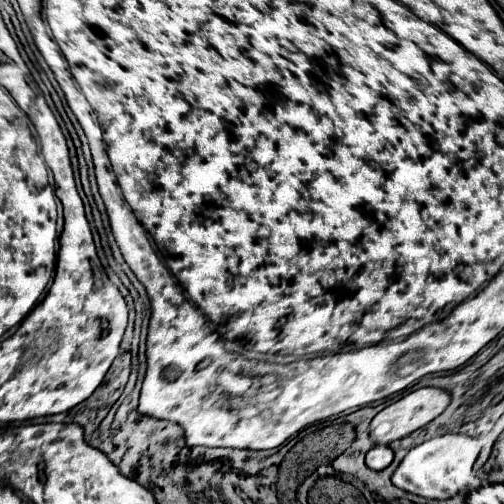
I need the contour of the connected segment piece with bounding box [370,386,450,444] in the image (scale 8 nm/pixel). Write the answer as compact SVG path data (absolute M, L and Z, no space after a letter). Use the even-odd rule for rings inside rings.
M428 386L428 388L420 388L420 390L414 390L410 394L406 394L404 398L400 398L398 402L386 406L382 412L378 412L370 424L370 440L374 444L390 444L394 440L400 440L408 434L412 434L414 430L426 426L428 422L432 422L436 416L440 416L446 406L450 404L450 392L442 390L442 388L434 388L434 386Z

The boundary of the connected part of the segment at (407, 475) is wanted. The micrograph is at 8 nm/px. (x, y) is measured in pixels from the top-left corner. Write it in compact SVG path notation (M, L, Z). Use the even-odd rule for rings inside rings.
M444 434L444 436L432 438L412 448L404 456L400 466L392 474L392 484L410 494L418 494L432 500L448 500L468 486L468 478L480 448L482 448L480 438L470 438L464 434Z

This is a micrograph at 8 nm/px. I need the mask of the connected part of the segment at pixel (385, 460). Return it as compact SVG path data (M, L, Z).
M374 446L366 454L366 466L372 470L384 470L392 460L394 460L394 454L392 454L390 446Z

